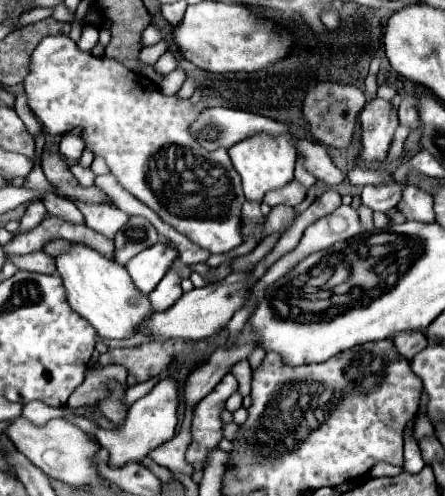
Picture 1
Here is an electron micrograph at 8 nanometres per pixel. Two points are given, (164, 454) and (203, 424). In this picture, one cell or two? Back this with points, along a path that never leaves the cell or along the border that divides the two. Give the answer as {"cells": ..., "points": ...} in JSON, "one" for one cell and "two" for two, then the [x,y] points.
{"cells":"two","points":[[194,469],[192,465],[188,463],[185,454],[188,450],[188,447],[192,444],[191,427],[194,418],[195,406]]}

